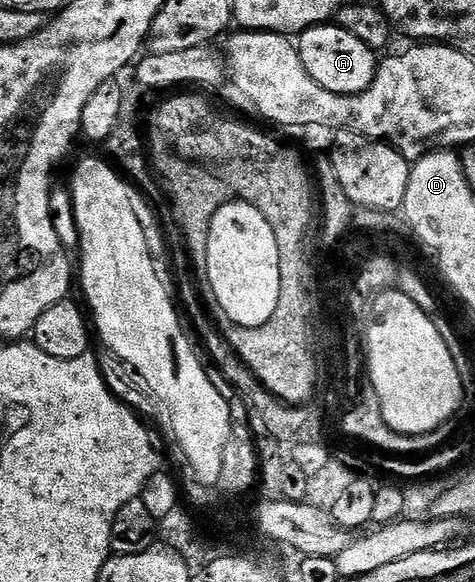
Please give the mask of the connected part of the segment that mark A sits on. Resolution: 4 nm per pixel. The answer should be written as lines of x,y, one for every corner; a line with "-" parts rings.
339,23
319,24
316,28
307,28
305,32
299,33
298,51
302,58
302,66
306,66
310,78
314,78
318,86
334,94
362,94
376,77
377,53
372,52
370,46
366,46
366,42
354,38
354,34
350,34
348,29

